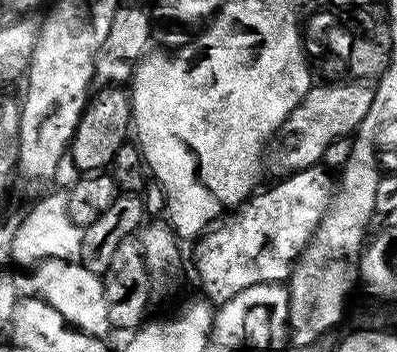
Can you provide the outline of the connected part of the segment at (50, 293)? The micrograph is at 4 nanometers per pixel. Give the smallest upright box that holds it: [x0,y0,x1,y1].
[33,258,112,335]

